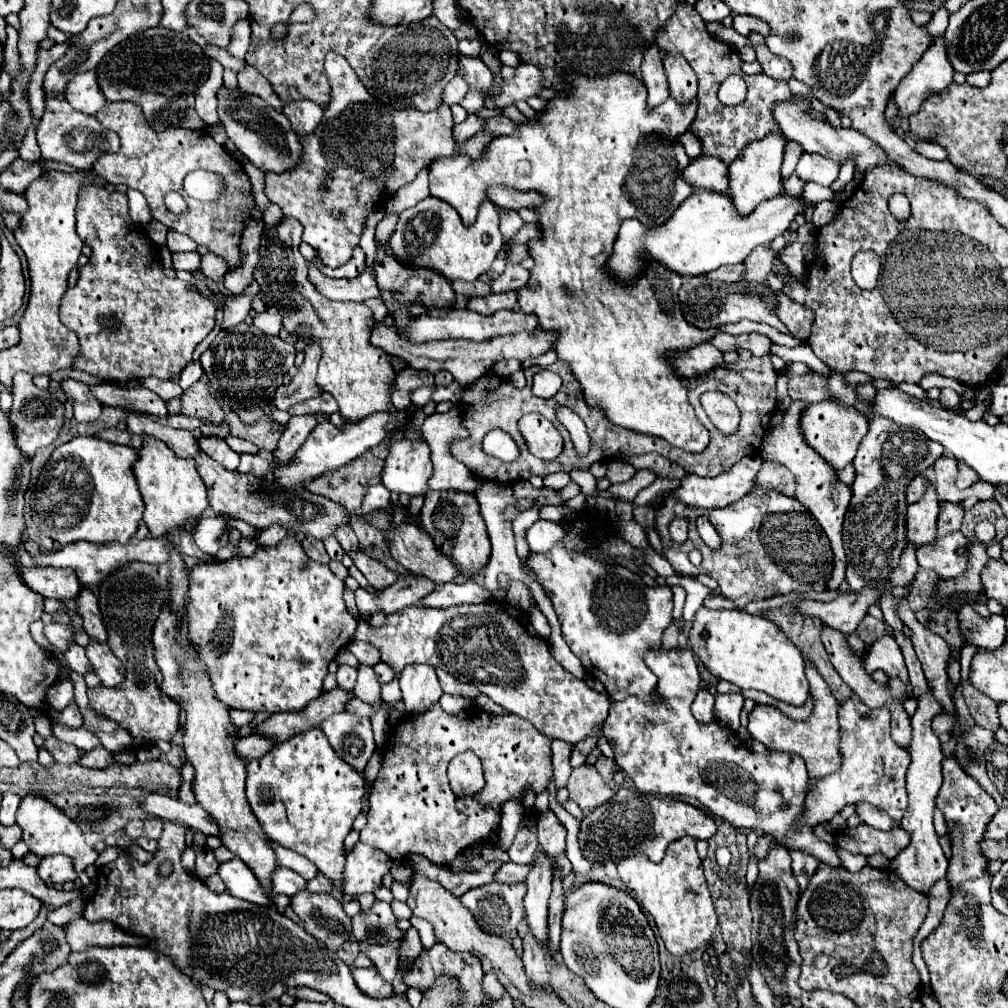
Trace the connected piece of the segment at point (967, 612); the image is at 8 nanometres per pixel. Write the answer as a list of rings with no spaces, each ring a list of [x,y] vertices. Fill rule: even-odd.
[[[965,605],[959,611],[959,626],[966,644],[979,645],[985,649],[999,649],[1005,641],[1005,615],[991,615],[983,619],[973,615],[971,605]]]

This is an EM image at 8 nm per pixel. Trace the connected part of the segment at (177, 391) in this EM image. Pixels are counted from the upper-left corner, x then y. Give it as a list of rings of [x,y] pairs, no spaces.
[[[147,377],[141,383],[145,383],[145,387],[151,389],[153,393],[157,393],[163,401],[169,401],[173,397],[181,397],[183,395],[183,389],[175,381],[161,381],[157,377]]]

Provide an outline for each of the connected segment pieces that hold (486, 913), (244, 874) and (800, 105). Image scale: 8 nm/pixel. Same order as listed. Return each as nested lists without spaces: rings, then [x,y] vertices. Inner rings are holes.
[[[489,883],[467,891],[461,897],[461,903],[473,913],[477,921],[489,921],[489,925],[497,925],[499,911],[505,913],[505,931],[509,933],[523,919],[525,893],[527,893],[525,883],[515,885]]]
[[[233,857],[225,863],[219,863],[217,875],[223,879],[223,883],[227,885],[227,891],[233,893],[233,897],[239,897],[257,905],[271,905],[263,887],[259,885],[255,875],[241,859]]]
[[[793,97],[789,103],[777,103],[775,105],[775,119],[777,119],[783,135],[789,141],[799,143],[803,147],[803,151],[817,153],[817,155],[821,155],[825,159],[831,159],[831,161],[839,163],[839,165],[843,165],[851,157],[855,161],[855,179],[859,179],[867,169],[873,169],[877,165],[889,163],[889,157],[885,157],[885,151],[881,147],[877,147],[877,143],[873,143],[869,137],[855,131],[853,127],[835,129],[829,123],[815,121],[815,119],[805,115],[805,111],[809,111],[809,109],[811,109],[811,105],[801,97]]]

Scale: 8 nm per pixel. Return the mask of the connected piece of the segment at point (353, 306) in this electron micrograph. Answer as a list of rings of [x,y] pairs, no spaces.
[[[283,219],[273,231],[263,235],[261,261],[255,271],[255,281],[261,291],[267,293],[279,313],[283,315],[283,327],[289,333],[297,333],[309,343],[309,337],[321,345],[323,357],[319,361],[317,385],[335,397],[339,413],[347,423],[357,423],[371,413],[389,411],[391,391],[395,383],[395,371],[389,363],[389,355],[369,343],[373,329],[373,313],[363,303],[339,303],[329,301],[307,279],[307,261],[299,253],[303,227],[293,219]]]

